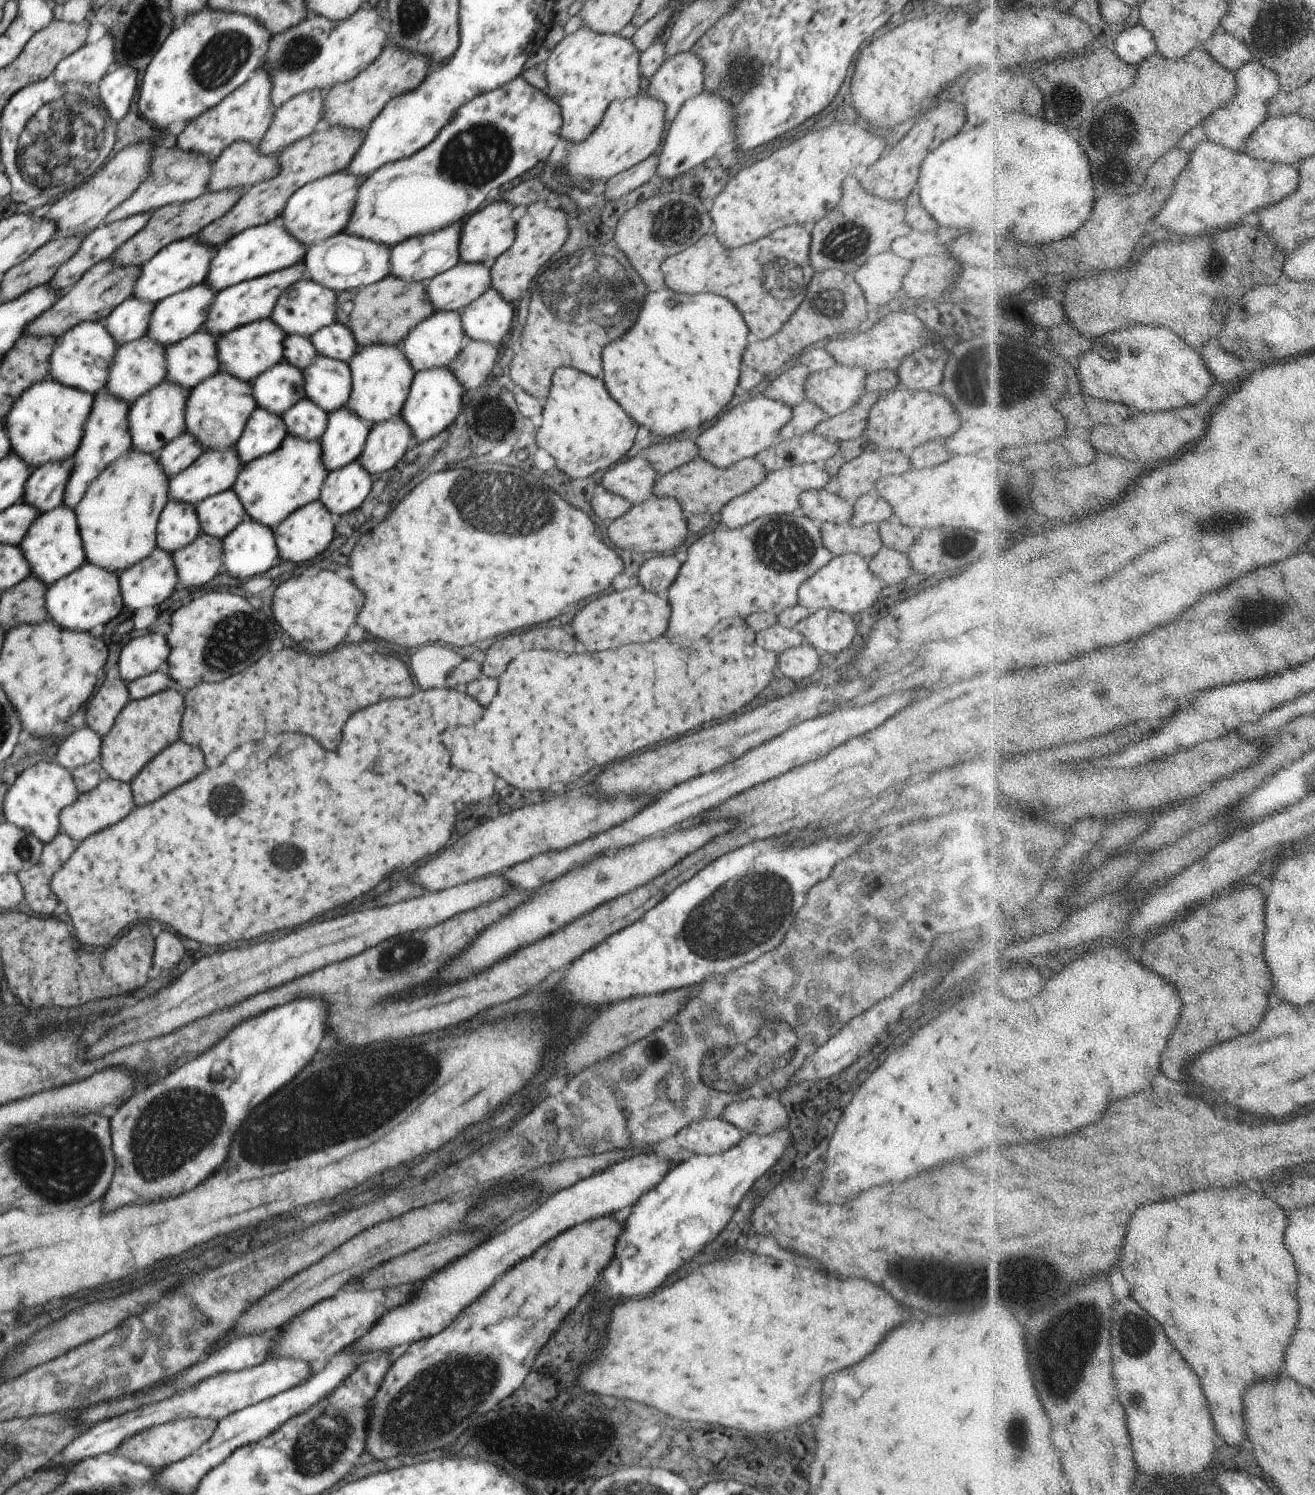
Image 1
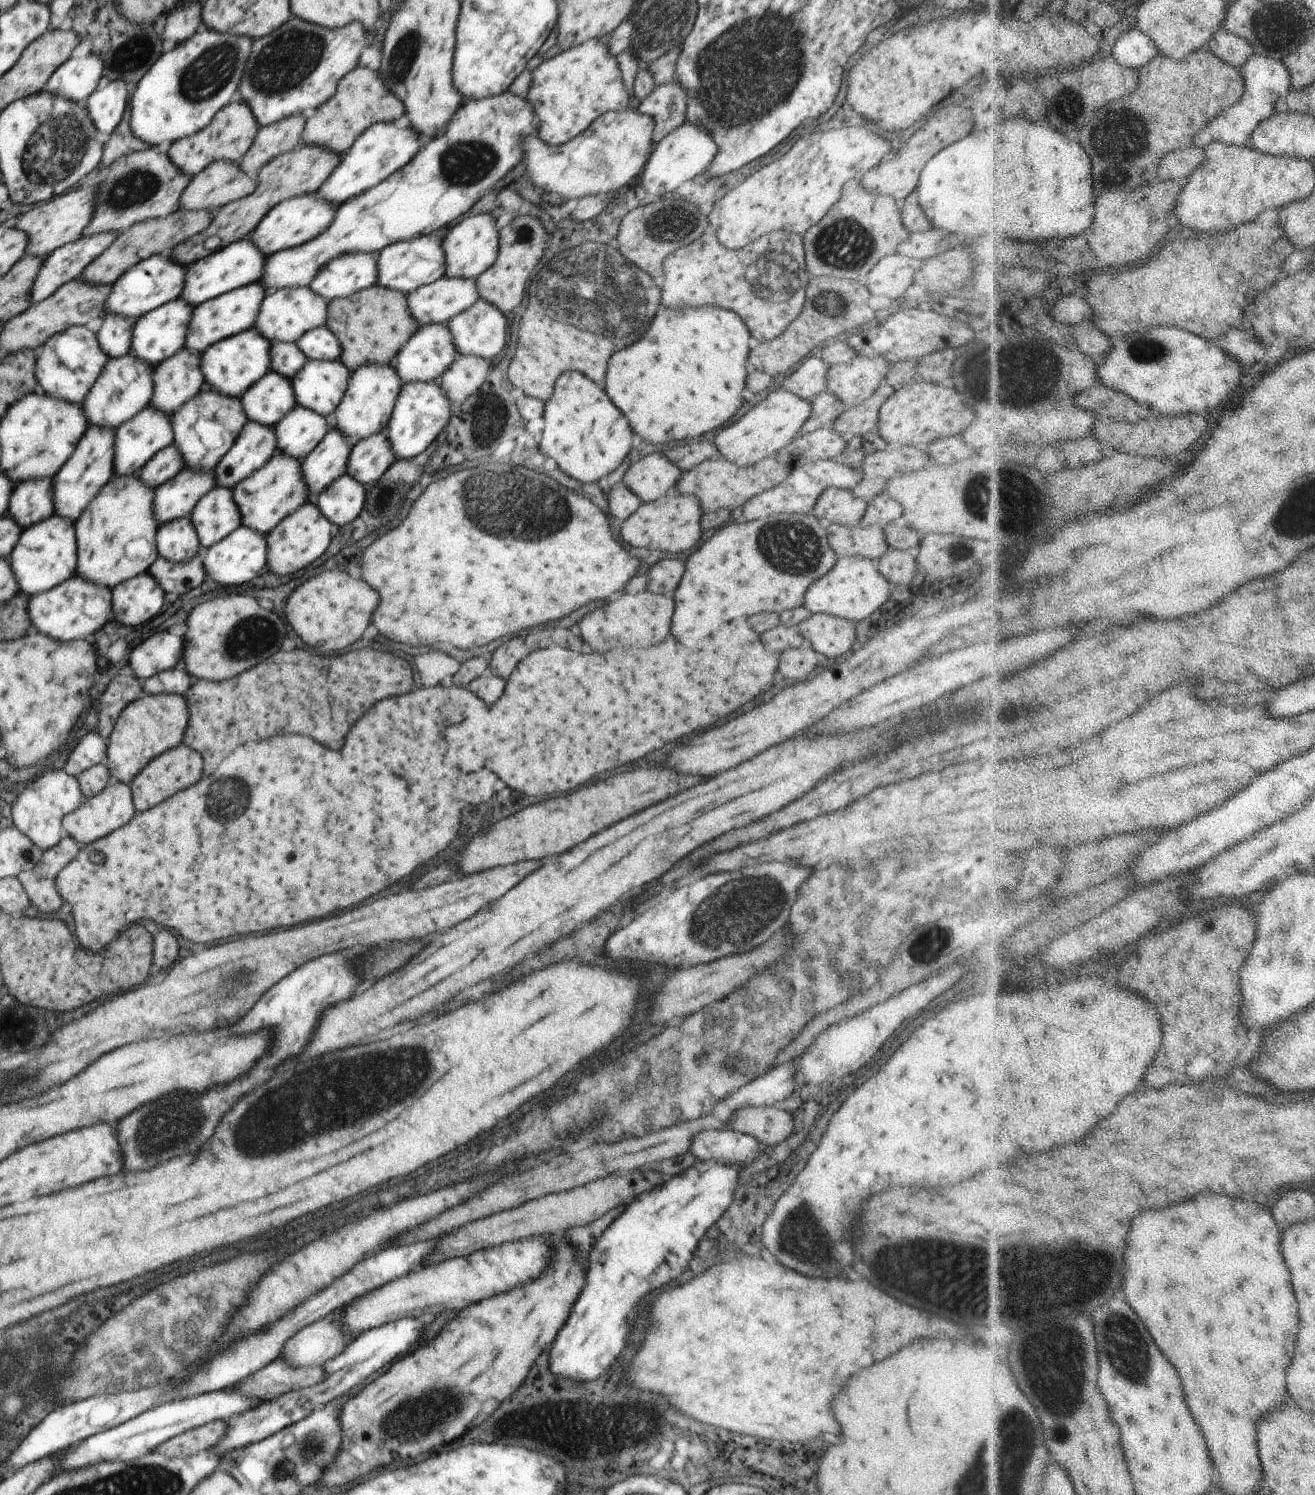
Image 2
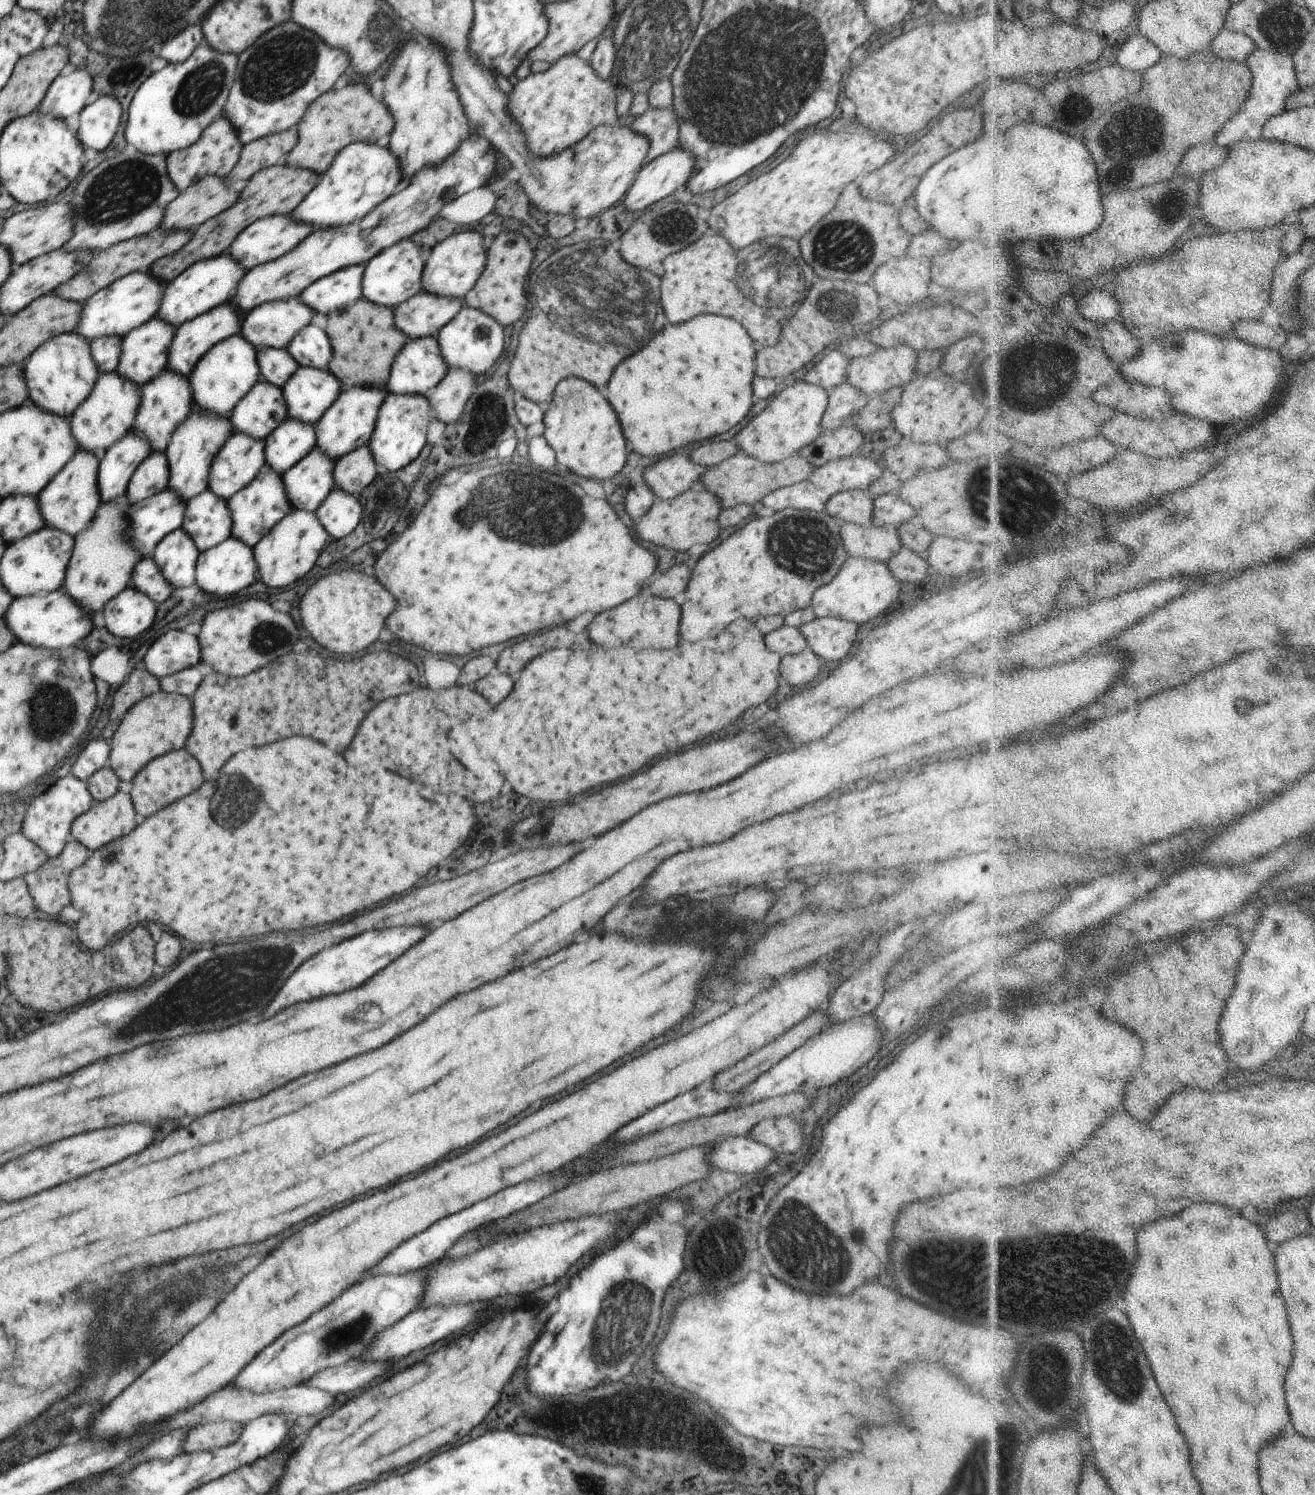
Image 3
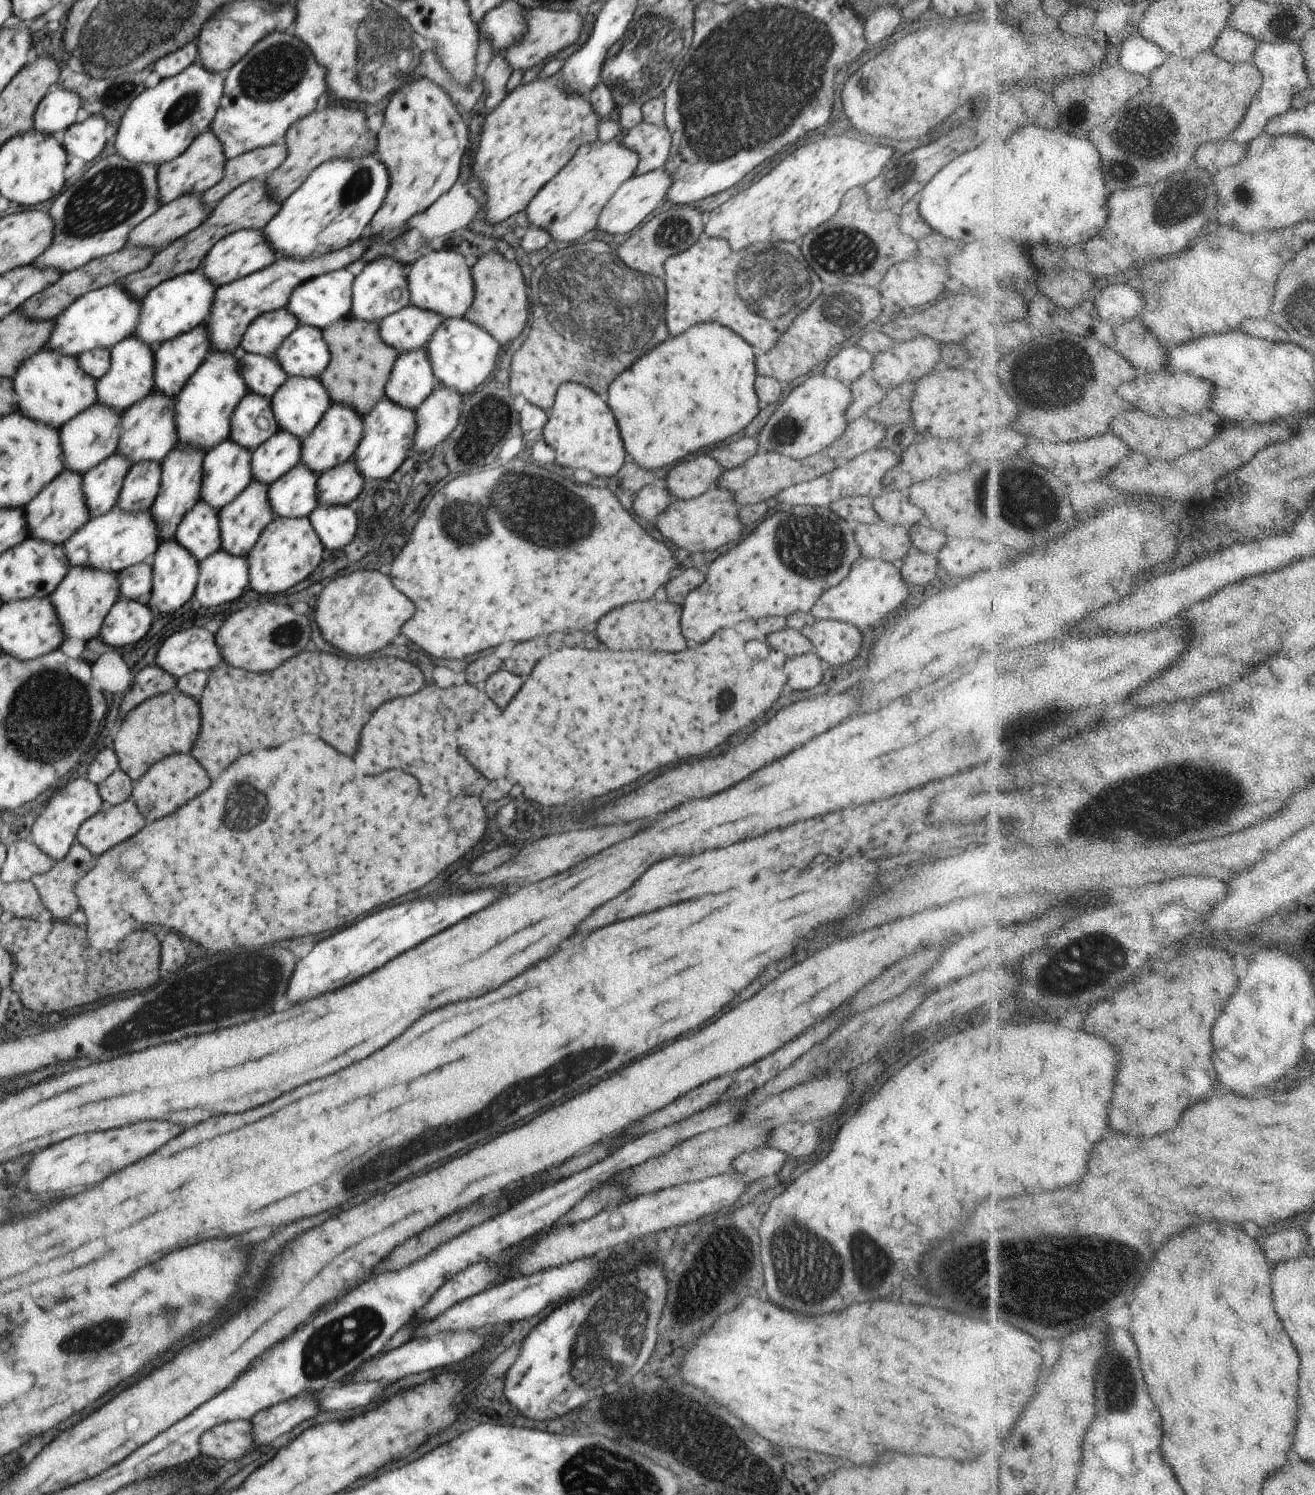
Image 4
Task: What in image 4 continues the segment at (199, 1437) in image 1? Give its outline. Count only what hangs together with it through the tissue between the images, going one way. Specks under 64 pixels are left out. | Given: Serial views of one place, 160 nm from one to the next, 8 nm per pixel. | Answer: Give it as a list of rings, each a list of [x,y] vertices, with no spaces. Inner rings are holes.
[[[246,1419],[228,1421],[209,1428],[200,1437],[201,1454],[218,1460],[238,1460],[254,1448],[251,1422]]]

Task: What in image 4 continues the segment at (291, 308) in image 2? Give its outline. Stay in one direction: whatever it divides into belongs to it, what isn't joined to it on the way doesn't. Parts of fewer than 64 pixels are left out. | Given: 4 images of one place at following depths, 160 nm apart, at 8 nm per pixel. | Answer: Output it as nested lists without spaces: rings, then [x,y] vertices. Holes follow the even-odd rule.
[[[286,308],[257,316],[241,337],[240,351],[269,357],[300,326]]]

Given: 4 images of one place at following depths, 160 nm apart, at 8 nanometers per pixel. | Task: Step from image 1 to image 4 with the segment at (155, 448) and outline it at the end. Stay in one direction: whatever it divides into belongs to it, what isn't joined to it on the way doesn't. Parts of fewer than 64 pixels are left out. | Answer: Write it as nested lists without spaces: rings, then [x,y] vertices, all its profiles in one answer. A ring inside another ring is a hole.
[[[115,452],[83,474],[85,504],[91,518],[106,514],[117,506],[123,480],[131,466],[128,457]]]

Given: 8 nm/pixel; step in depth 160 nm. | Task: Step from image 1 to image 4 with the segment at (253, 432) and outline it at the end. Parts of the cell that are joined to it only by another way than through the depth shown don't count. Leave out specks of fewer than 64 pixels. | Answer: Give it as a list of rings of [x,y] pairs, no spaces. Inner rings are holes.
[[[228,438],[211,448],[204,457],[201,499],[219,511],[236,498],[253,480],[253,451]]]

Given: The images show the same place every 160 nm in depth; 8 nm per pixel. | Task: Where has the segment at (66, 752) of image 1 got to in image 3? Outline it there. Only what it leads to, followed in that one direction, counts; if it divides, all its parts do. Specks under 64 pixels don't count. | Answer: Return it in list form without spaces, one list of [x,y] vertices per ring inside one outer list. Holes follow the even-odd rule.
[[[102,738],[100,740],[92,740],[76,758],[74,766],[70,768],[75,778],[80,781],[87,782],[88,778],[98,772],[102,768],[111,768],[110,760],[110,745],[106,744]]]

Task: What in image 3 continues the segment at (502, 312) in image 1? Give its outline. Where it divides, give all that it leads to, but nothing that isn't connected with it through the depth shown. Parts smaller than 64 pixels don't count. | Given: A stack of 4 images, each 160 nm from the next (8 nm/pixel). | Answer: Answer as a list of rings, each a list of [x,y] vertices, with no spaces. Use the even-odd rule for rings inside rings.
[[[464,306],[436,336],[440,346],[440,354],[448,368],[460,368],[474,374],[480,380],[484,374],[495,365],[500,358],[506,344],[504,327],[500,326],[492,316],[484,314],[476,308]]]

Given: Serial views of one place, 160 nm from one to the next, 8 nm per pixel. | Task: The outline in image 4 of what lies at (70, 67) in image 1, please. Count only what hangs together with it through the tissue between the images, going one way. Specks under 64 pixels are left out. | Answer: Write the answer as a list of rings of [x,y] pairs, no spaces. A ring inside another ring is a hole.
[[[54,83],[52,90],[46,93],[46,96],[38,104],[33,116],[33,128],[37,131],[44,131],[50,135],[57,136],[60,130],[66,130],[76,123],[76,114],[80,107],[85,106],[84,101],[80,99],[78,93],[64,88],[59,83]]]

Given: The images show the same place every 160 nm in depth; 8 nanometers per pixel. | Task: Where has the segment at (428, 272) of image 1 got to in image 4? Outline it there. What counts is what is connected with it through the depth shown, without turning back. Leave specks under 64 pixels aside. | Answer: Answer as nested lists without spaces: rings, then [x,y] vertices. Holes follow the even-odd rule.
[[[388,255],[369,262],[353,280],[353,293],[350,316],[380,323],[383,318],[402,310],[411,304],[407,276],[404,265]]]

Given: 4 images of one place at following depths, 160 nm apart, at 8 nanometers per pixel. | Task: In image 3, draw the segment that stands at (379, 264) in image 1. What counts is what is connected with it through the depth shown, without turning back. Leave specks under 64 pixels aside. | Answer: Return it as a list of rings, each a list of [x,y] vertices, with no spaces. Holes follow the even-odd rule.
[[[365,264],[342,268],[308,286],[299,300],[314,314],[344,311],[362,297],[361,285]]]

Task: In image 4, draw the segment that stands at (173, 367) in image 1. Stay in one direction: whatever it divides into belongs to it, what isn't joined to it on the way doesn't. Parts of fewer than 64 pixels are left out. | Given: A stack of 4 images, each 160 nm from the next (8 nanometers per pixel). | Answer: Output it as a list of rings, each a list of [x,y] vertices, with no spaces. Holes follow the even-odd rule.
[[[153,390],[147,397],[123,412],[121,437],[116,447],[116,453],[128,457],[131,464],[143,462],[161,464],[164,457],[177,446],[175,402],[176,398]]]

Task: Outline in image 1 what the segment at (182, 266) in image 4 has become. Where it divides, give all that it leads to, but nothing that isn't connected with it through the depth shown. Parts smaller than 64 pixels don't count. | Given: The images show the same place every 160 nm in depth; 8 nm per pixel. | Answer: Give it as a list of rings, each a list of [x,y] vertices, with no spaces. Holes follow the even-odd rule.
[[[319,125],[310,136],[297,140],[292,146],[287,146],[278,154],[280,172],[274,178],[247,189],[236,206],[226,216],[204,228],[196,240],[199,240],[200,244],[206,244],[206,246],[216,249],[245,230],[280,218],[286,203],[299,188],[348,169],[364,137],[365,132],[356,132],[352,128]]]

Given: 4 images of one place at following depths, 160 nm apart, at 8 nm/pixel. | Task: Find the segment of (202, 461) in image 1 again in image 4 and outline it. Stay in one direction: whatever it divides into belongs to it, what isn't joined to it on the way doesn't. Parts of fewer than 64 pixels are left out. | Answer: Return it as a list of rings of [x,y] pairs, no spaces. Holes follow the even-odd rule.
[[[151,506],[135,513],[114,507],[106,514],[92,517],[63,543],[63,547],[70,566],[90,565],[119,573],[126,567],[150,561],[159,543],[159,526],[151,513]]]

